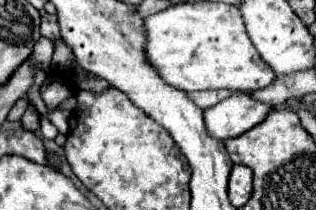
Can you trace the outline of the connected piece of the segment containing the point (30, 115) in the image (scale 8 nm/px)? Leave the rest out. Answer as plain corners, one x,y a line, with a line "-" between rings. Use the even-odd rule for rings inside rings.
28,105
28,109
24,111
20,123
22,123
22,127
28,129
28,131
38,131
38,129
40,129
40,113
38,113
34,107

